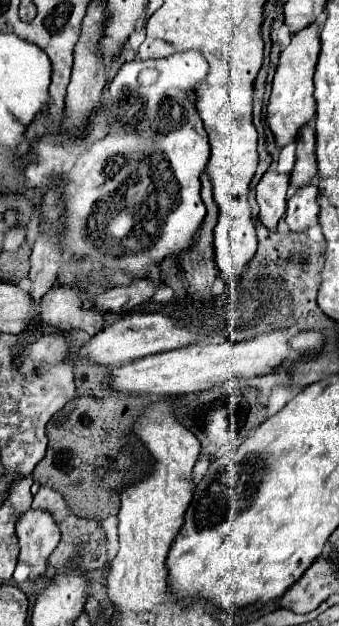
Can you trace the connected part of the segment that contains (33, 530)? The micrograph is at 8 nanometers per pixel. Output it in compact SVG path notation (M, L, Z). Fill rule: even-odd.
M29 509L17 521L19 561L31 567L29 581L37 581L47 571L47 557L59 543L59 529L47 511Z

